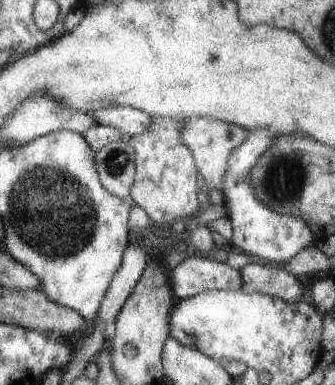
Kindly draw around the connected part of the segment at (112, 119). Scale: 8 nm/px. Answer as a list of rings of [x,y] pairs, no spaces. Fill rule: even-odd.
[[[109,105],[89,114],[96,124],[113,127],[126,136],[142,135],[152,121],[151,115],[128,106]]]

